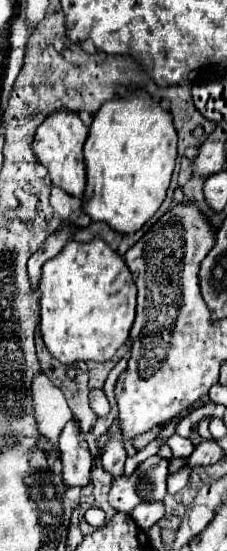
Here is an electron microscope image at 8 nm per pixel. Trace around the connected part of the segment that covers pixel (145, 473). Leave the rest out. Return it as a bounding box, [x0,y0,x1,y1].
[109,456,169,514]

